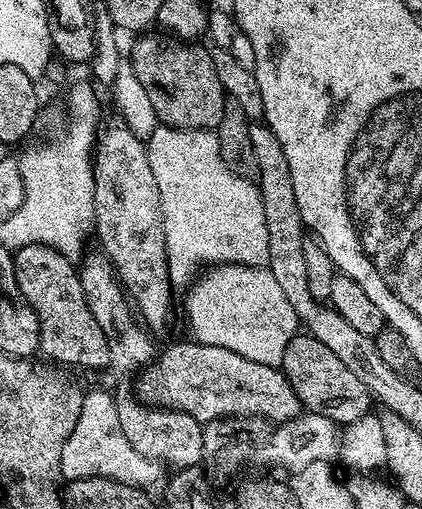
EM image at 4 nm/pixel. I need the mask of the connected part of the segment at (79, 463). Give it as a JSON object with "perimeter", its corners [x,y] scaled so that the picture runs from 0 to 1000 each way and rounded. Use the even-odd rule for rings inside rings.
{"perimeter":[[[223,764],[216,772],[211,766],[197,778],[190,823],[180,823],[180,839],[171,839],[171,855],[161,855],[152,870],[142,917],[156,945],[244,937],[348,965],[363,963],[360,957],[374,943],[386,943],[384,921],[389,923],[382,904],[332,892],[303,870],[284,835],[270,774],[254,766],[249,772],[242,764]]]}

